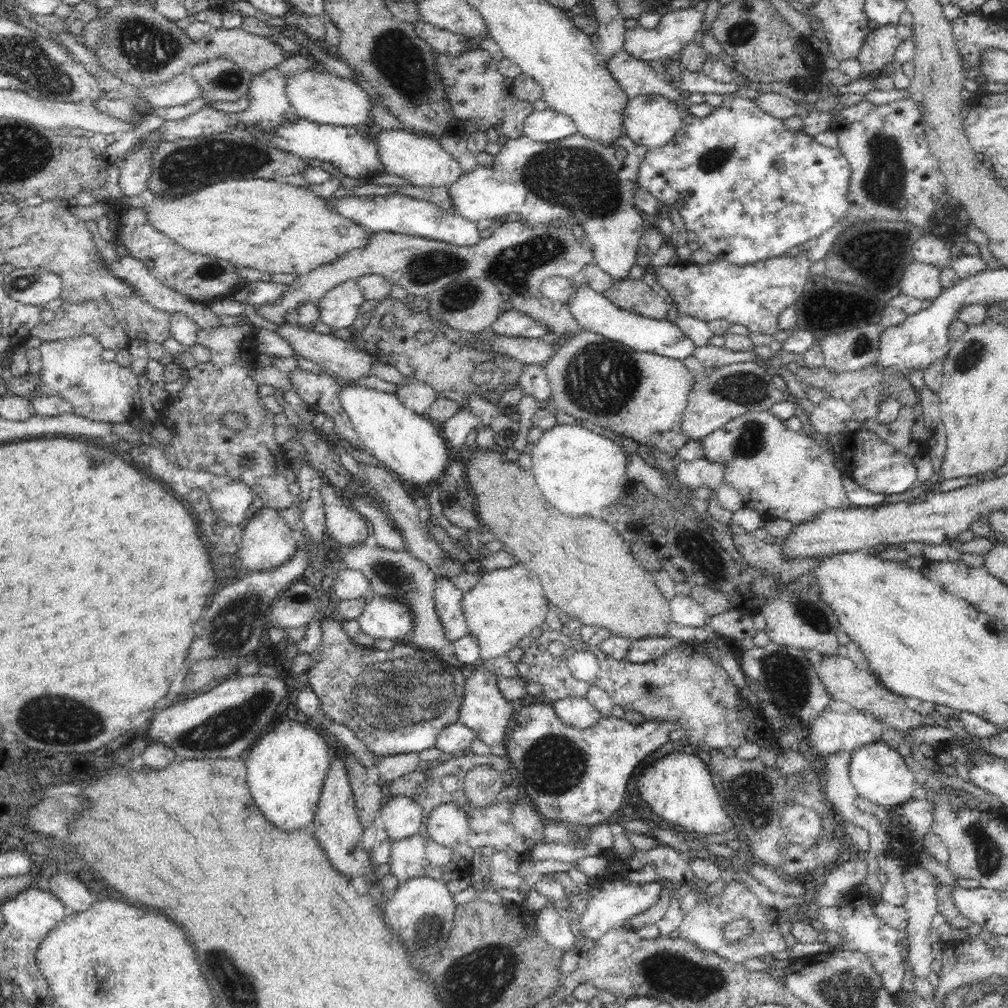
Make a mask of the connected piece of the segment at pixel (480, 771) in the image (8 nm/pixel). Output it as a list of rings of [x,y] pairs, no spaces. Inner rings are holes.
[[[478,765],[466,773],[463,784],[469,804],[486,808],[497,801],[505,782],[500,771],[490,765]]]

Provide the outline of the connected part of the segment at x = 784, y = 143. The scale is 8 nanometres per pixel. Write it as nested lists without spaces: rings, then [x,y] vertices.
[[[727,94],[720,107],[702,116],[685,114],[682,118],[681,126],[677,134],[668,144],[647,150],[639,166],[637,186],[649,192],[651,196],[659,202],[661,209],[665,211],[674,210],[672,204],[679,203],[678,212],[684,220],[685,229],[690,230],[692,238],[695,238],[702,249],[712,252],[716,256],[729,263],[746,266],[766,260],[767,258],[779,257],[786,254],[786,250],[804,244],[804,242],[814,242],[836,222],[848,216],[849,212],[849,184],[851,166],[847,158],[837,149],[837,147],[826,147],[818,144],[815,138],[809,136],[804,130],[790,131],[782,124],[783,120],[770,116],[758,106],[753,99],[742,96],[732,96]]]

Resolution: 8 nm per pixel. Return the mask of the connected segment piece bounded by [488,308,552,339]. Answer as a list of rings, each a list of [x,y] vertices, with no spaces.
[[[510,308],[499,315],[488,331],[492,331],[494,335],[498,336],[524,339],[541,339],[546,335],[552,336],[552,331],[548,329],[548,326]]]

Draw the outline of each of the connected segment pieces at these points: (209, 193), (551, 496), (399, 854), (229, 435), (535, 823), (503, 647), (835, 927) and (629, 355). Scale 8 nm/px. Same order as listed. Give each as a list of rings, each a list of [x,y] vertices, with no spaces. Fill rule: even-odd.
[[[264,178],[230,179],[202,186],[202,190],[188,192],[184,196],[151,194],[152,203],[144,208],[154,229],[164,233],[180,247],[190,252],[216,257],[231,262],[236,267],[255,268],[268,274],[308,274],[314,268],[330,264],[354,248],[364,248],[370,242],[367,232],[353,220],[330,207],[328,198],[317,196],[306,187],[296,187],[283,180]]]
[[[562,424],[556,425],[550,430],[544,431],[538,442],[533,444],[531,450],[531,473],[534,476],[537,487],[543,497],[550,502],[558,512],[572,516],[572,518],[584,518],[596,512],[596,516],[606,506],[610,506],[618,500],[620,494],[628,484],[627,454],[624,447],[590,431],[580,425]]]
[[[420,834],[391,842],[389,865],[391,874],[403,883],[406,879],[430,876],[448,882],[452,878],[450,870],[430,865],[425,857],[425,841]]]
[[[245,314],[240,316],[243,318],[242,325],[199,330],[197,343],[211,350],[210,361],[198,363],[190,370],[183,369],[182,374],[188,376],[189,381],[178,394],[166,400],[157,420],[172,433],[172,442],[160,446],[164,453],[168,453],[172,463],[178,463],[181,468],[211,473],[216,478],[226,476],[230,481],[240,481],[254,493],[254,502],[246,512],[244,523],[212,526],[212,522],[206,522],[206,526],[197,526],[207,550],[219,561],[227,557],[236,558],[246,522],[260,508],[281,512],[299,501],[299,496],[288,490],[283,474],[290,462],[283,454],[282,445],[275,441],[278,421],[262,402],[262,396],[258,393],[261,384],[251,376],[260,355],[253,343],[255,327]],[[226,413],[243,414],[247,421],[245,428],[234,430],[226,427],[220,419]]]
[[[522,797],[512,808],[512,825],[514,825],[515,830],[526,839],[530,839],[536,842],[537,844],[554,844],[554,843],[544,843],[544,830],[545,825],[542,820],[544,819],[540,814],[535,810],[535,808],[530,804],[524,797]]]
[[[518,563],[484,572],[480,582],[463,594],[461,602],[469,633],[480,645],[481,663],[506,655],[512,648],[520,646],[534,628],[544,627],[548,619],[548,602],[538,575]]]
[[[866,896],[864,906],[854,906],[854,902],[850,902],[850,906],[820,907],[814,910],[814,914],[807,912],[804,917],[813,921],[820,931],[838,932],[843,938],[844,951],[858,951],[870,958],[872,969],[880,975],[882,986],[895,994],[902,989],[902,977],[908,968],[906,965],[906,933],[904,930],[896,930],[882,924],[872,908],[874,901],[875,899]]]
[[[581,329],[563,340],[559,348],[544,366],[544,372],[552,391],[552,402],[560,410],[674,457],[689,442],[682,434],[682,416],[698,377],[692,375],[682,361],[637,352]]]

